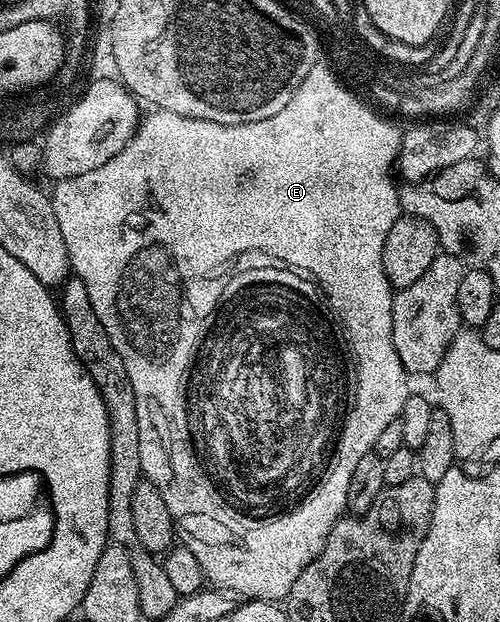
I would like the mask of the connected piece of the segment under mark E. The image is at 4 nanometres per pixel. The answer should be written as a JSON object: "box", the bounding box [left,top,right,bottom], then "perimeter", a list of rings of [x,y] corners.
{"box":[51,63,410,603],"perimeter":[[[324,63],[310,67],[304,82],[314,87],[314,125],[280,125],[280,141],[272,141],[272,125],[223,125],[174,115],[156,109],[145,116],[136,133],[114,159],[86,171],[86,175],[55,182],[51,190],[54,216],[62,227],[71,272],[86,283],[94,312],[102,319],[114,351],[126,363],[138,407],[138,443],[143,480],[154,483],[170,507],[179,544],[194,551],[211,588],[240,599],[280,603],[294,587],[294,579],[320,554],[332,528],[348,509],[348,492],[354,467],[362,455],[373,452],[378,435],[400,416],[410,395],[410,375],[394,351],[392,298],[394,290],[382,267],[382,247],[390,227],[400,216],[400,194],[392,182],[401,130],[372,105],[365,103]]]}

